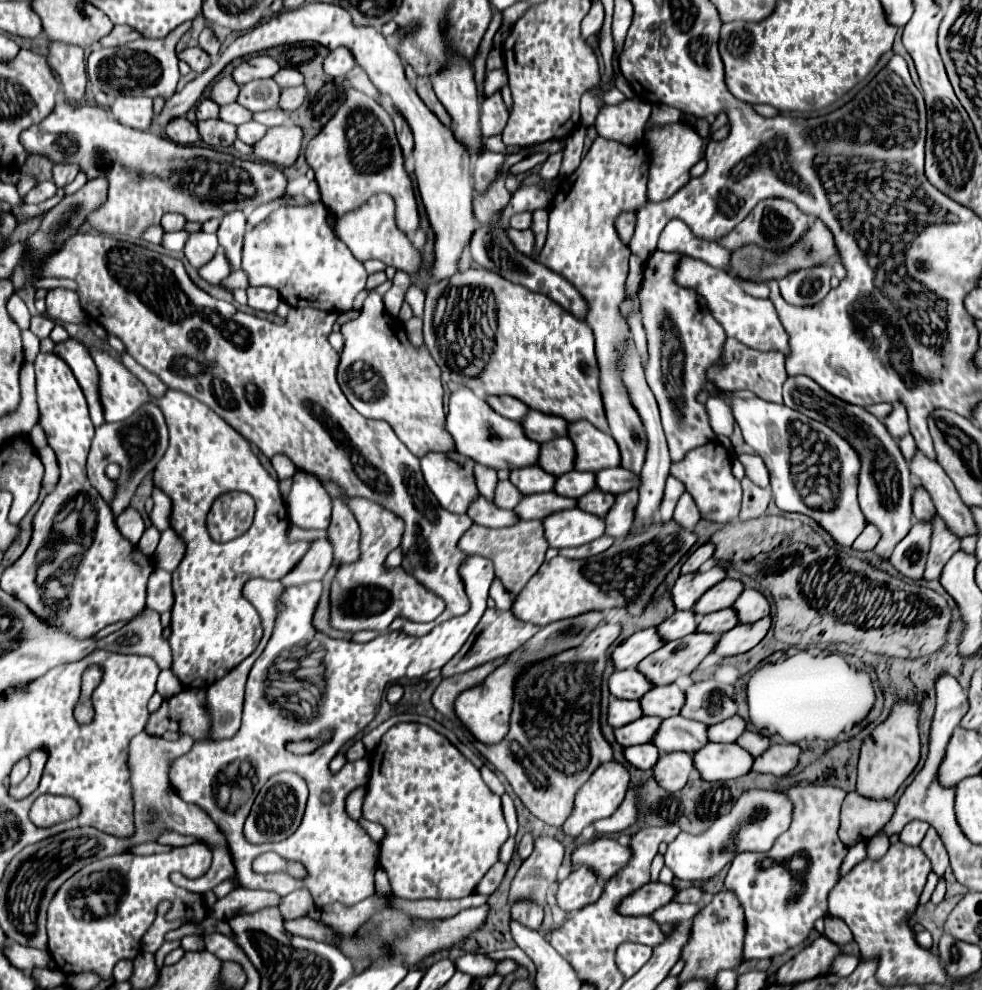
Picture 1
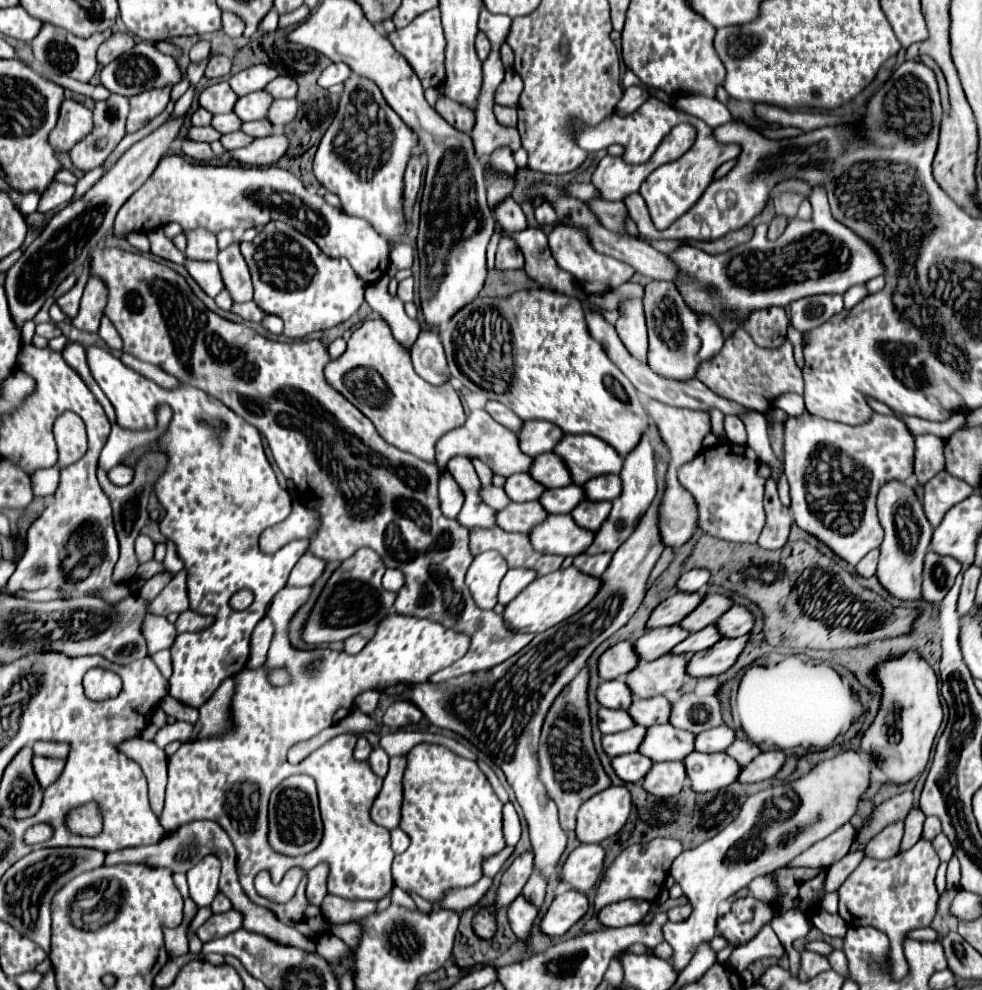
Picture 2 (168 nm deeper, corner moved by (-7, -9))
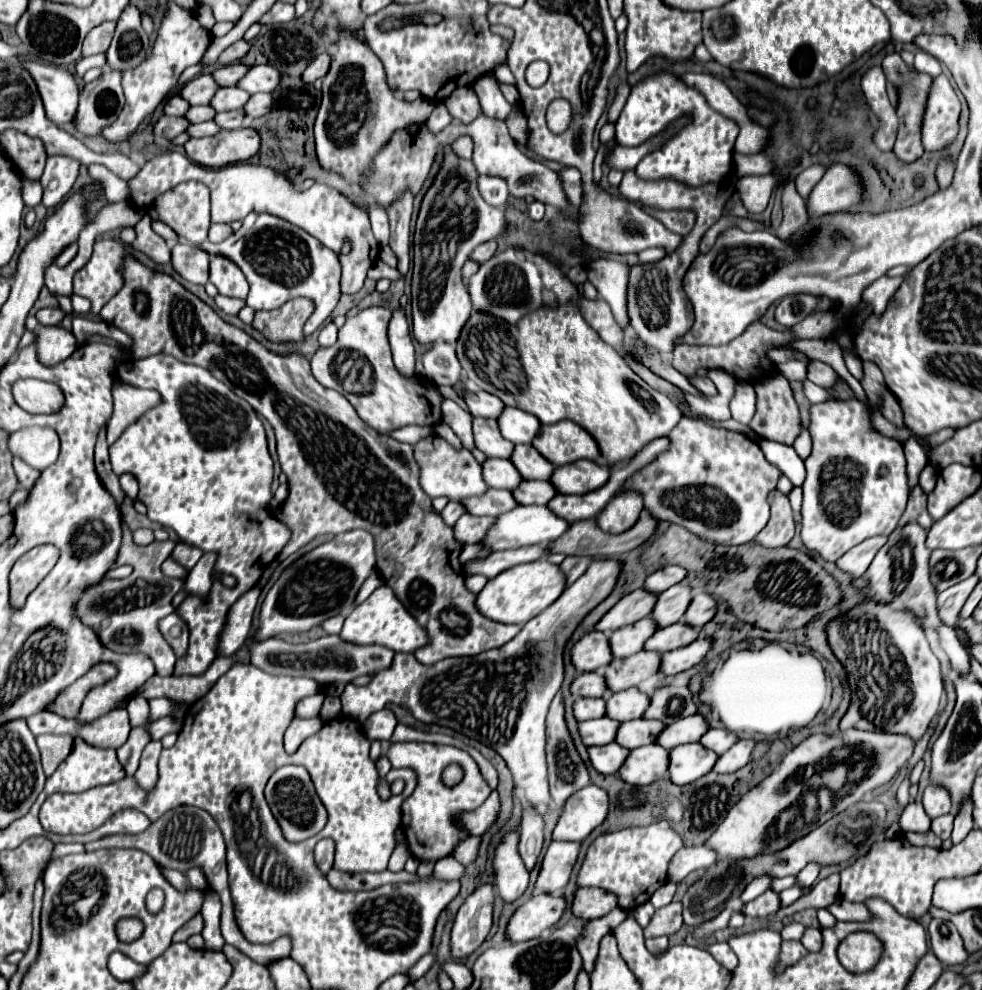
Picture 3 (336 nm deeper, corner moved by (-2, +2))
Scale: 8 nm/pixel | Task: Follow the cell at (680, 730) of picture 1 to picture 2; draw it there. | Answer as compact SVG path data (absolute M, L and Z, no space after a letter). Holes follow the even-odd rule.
M669 723L649 727L641 753L653 761L683 761L695 751L695 735L685 729L677 729Z

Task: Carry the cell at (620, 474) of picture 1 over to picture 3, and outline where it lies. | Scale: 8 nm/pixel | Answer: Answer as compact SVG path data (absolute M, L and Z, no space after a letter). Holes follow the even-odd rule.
M578 460L566 466L556 466L550 484L558 494L586 494L604 486L610 478L610 468L598 466L592 460Z

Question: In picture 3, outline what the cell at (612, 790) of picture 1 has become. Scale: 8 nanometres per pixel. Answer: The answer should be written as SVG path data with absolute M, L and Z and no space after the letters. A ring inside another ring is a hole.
M594 784L574 792L558 818L552 840L572 840L582 842L598 824L604 822L608 814L608 794Z

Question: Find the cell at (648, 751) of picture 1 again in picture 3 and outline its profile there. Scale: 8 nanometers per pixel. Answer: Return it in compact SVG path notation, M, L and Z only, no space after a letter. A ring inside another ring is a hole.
M610 742L604 746L588 748L588 756L590 756L590 764L592 764L592 768L596 768L596 772L616 774L620 764L624 764L624 756L628 756L628 750L620 748L620 744L616 744L616 742Z

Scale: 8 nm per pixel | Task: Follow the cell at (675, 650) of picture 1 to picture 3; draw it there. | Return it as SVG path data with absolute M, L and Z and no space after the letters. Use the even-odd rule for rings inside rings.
M638 652L636 656L624 658L624 660L612 660L604 668L604 680L610 694L626 690L630 686L638 686L650 676L658 674L660 666L660 654L658 652Z

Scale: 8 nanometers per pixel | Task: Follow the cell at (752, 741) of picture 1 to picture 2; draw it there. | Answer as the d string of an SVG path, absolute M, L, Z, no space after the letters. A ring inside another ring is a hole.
M737 739L737 741L729 747L729 751L727 751L727 755L731 755L733 759L737 759L737 763L741 763L743 767L749 765L759 753L761 753L761 747L757 747L757 745L751 743L751 741L741 741L741 739Z

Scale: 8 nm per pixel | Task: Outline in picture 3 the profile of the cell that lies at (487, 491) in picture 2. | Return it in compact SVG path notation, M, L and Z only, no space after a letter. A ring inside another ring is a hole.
M428 434L418 444L414 444L414 458L420 468L420 486L430 498L446 496L450 500L462 500L464 496L474 496L486 490L476 458L466 448L454 448L436 434Z

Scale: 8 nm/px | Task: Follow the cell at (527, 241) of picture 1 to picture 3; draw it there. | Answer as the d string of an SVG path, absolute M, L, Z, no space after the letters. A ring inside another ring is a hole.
M496 240L486 242L486 244L480 244L480 246L470 254L470 260L474 260L474 262L486 262L486 260L496 252L496 248L498 248Z

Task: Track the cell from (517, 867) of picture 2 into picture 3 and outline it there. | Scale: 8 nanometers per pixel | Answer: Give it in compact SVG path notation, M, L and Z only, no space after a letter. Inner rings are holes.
M482 884L460 906L450 932L452 958L470 956L486 940L492 926L492 902L494 884Z

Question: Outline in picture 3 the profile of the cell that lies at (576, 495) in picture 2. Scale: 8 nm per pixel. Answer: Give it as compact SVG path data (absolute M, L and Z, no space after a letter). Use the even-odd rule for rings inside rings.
M522 480L510 492L518 504L548 504L556 494L552 484L546 480Z

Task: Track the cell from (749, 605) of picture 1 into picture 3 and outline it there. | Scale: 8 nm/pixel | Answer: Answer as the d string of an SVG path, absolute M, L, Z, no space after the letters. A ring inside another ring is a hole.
M694 592L692 600L684 612L684 622L696 630L700 630L706 622L716 614L716 600L706 592Z

